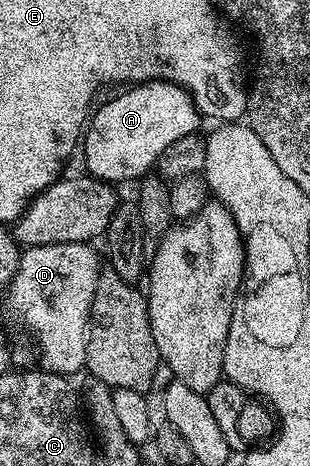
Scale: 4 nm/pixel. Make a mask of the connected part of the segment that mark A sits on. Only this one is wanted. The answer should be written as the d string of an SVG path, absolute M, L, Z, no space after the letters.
M171 82L134 84L118 93L122 92L123 94L108 99L102 107L99 105L91 113L80 142L80 155L82 154L83 160L86 161L85 173L89 177L111 184L130 181L133 183L147 177L157 167L158 158L164 152L164 148L172 148L172 144L176 144L176 140L184 140L184 136L198 134L198 125L203 125L204 122L190 98L190 93Z

